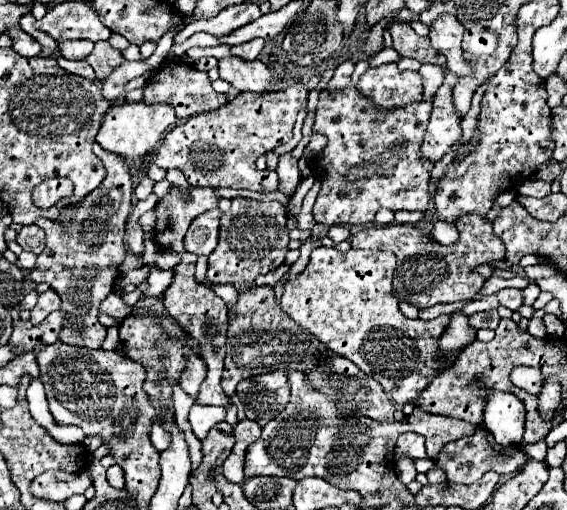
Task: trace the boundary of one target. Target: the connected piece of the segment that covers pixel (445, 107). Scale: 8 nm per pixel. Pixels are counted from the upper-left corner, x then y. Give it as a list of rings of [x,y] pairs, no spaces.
[[[447,70],[445,82],[433,96],[433,112],[429,118],[429,126],[425,130],[425,140],[421,144],[421,156],[429,162],[441,160],[451,146],[461,138],[459,114],[455,114],[451,102],[451,88],[455,86],[457,78]]]

